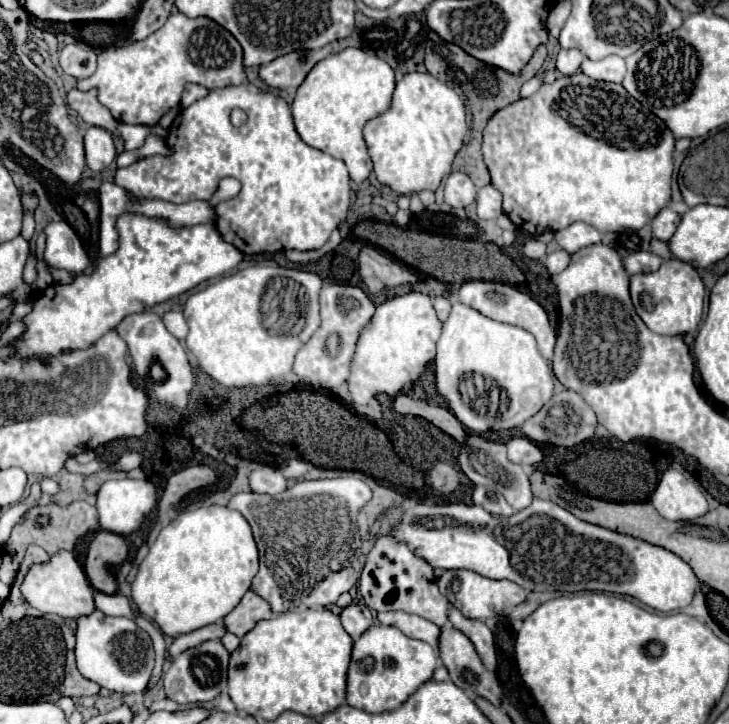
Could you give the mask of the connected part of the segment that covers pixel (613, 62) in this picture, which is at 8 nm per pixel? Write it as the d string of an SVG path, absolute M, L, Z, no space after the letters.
M610 55L606 59L600 61L592 61L592 59L584 59L582 61L582 73L598 79L598 81L612 81L612 83L622 83L624 75L626 75L626 65L624 59L618 55Z

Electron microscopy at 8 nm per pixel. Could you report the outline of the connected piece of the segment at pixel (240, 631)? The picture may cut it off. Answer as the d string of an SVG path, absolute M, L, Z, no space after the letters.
M250 589L242 597L242 601L222 619L222 623L228 633L234 633L236 637L244 637L252 627L256 627L258 621L270 619L270 617L272 617L272 609L268 607L268 603L260 599L256 591Z

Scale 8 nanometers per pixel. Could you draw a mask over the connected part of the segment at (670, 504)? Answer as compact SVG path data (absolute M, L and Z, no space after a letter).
M664 471L654 495L652 505L668 521L692 521L708 511L708 501L700 487L682 471Z

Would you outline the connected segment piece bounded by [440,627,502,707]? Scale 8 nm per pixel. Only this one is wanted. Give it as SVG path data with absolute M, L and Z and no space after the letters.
M444 627L440 635L440 659L446 665L452 683L460 689L488 699L492 705L502 703L502 689L490 681L490 673L480 661L472 641L456 631L454 627Z

